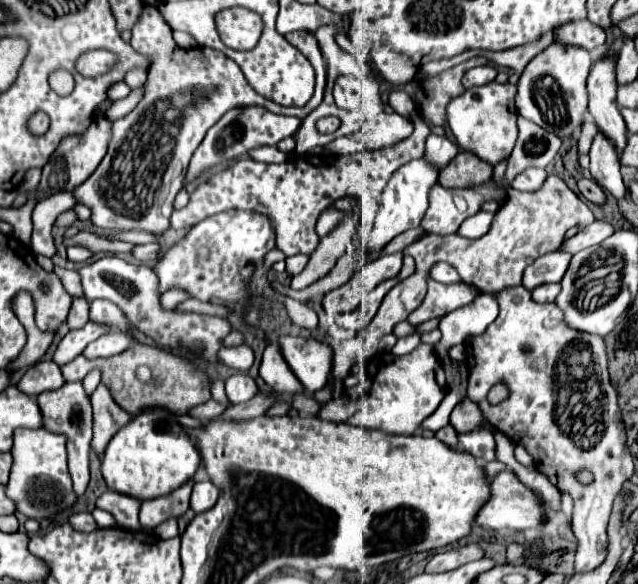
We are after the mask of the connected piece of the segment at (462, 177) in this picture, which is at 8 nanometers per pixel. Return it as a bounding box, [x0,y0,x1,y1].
[438,150,492,188]

